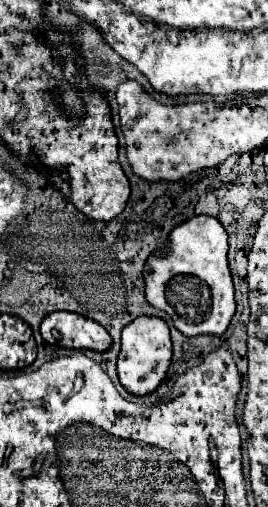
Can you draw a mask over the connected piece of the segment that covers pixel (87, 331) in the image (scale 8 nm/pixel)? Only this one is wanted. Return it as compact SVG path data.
M62 310L48 314L40 324L40 332L46 342L56 342L52 330L60 334L58 344L66 348L86 348L94 352L104 352L112 344L110 334L102 326L94 324L94 320L88 320L86 316L78 316L76 312Z

